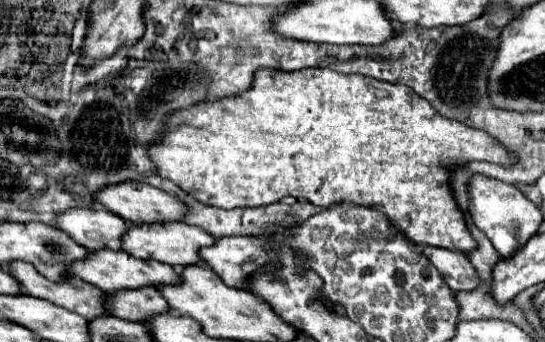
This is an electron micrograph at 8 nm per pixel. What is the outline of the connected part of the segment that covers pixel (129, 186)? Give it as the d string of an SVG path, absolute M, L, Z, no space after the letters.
M122 183L122 187L110 187L106 191L100 191L96 195L98 203L104 205L108 211L120 215L124 221L132 221L134 225L152 225L152 223L172 223L172 221L184 221L186 217L186 203L180 199L158 191L146 183Z

